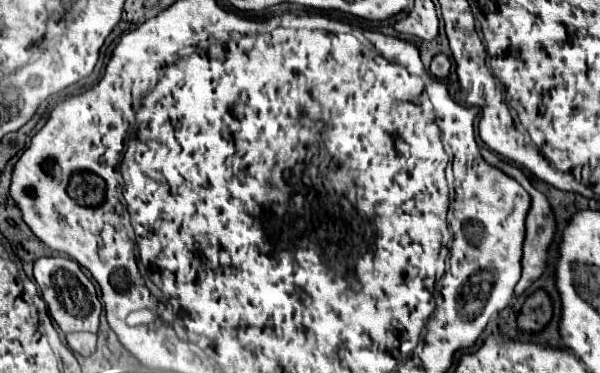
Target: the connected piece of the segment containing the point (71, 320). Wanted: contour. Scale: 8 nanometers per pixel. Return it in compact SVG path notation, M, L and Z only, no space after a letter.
M45 256L35 262L33 270L35 282L41 290L43 300L47 302L49 314L59 324L59 328L69 332L97 332L99 316L101 316L101 302L97 298L97 290L91 278L81 270L81 266L65 256Z

